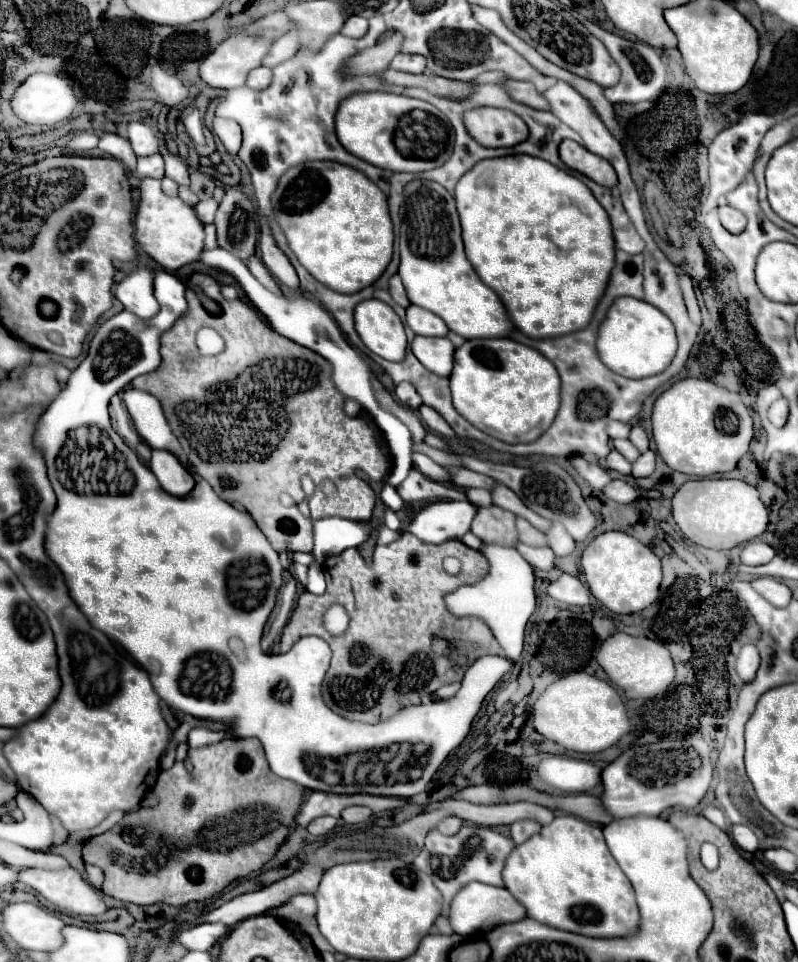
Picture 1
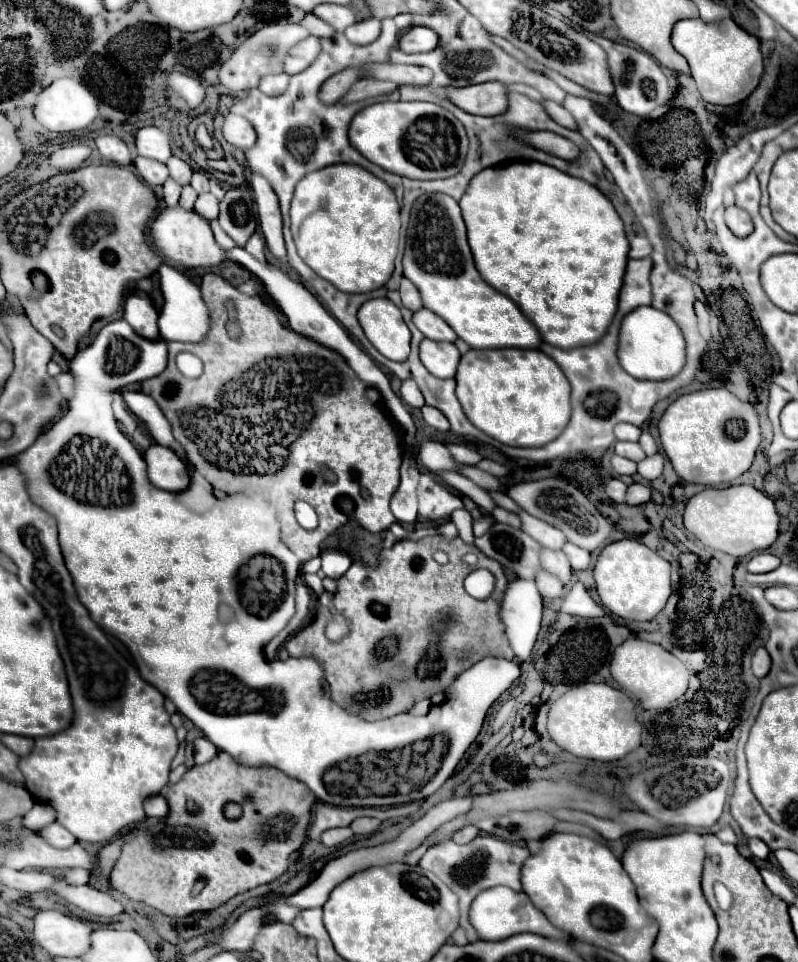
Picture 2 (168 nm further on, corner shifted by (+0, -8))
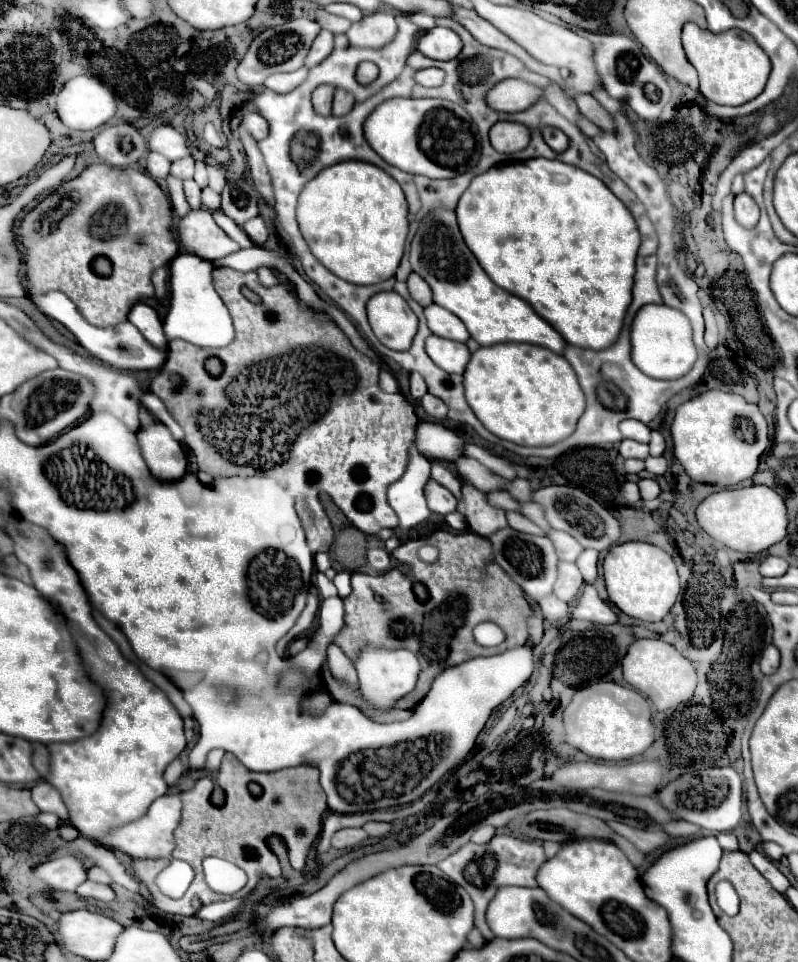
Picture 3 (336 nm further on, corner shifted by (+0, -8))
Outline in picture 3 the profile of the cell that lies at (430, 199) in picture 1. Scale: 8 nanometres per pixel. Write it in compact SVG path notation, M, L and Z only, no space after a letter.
M431 209L411 241L409 263L415 273L419 273L433 291L433 301L453 315L457 315L469 335L479 345L497 345L497 343L531 343L555 353L561 353L565 347L563 337L551 329L547 321L543 321L529 303L523 299L507 293L505 289L497 287L487 273L479 267L477 259L465 245L455 211L451 209Z

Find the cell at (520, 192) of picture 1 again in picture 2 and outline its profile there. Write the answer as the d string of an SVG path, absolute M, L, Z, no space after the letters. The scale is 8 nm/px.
M515 161L477 173L459 205L477 271L523 309L545 343L573 349L593 345L607 333L617 311L631 247L619 213L597 187L539 161Z

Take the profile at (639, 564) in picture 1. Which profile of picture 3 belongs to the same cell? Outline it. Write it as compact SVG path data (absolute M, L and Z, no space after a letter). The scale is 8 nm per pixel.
M633 541L613 545L603 559L603 579L609 601L629 617L641 621L661 621L679 595L679 575L671 555L651 543Z

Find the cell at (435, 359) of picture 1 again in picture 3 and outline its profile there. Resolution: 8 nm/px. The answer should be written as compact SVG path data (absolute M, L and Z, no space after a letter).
M437 335L427 337L425 351L431 361L435 361L435 365L439 365L445 373L463 373L469 361L469 351L465 343L443 339Z

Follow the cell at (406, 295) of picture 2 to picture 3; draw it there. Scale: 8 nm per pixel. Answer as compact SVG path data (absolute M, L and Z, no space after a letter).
M411 273L409 275L409 279L407 279L407 289L409 289L409 293L411 293L411 297L419 303L419 305L423 305L423 307L427 307L427 305L431 305L431 289L429 289L429 285L417 275L417 273Z

